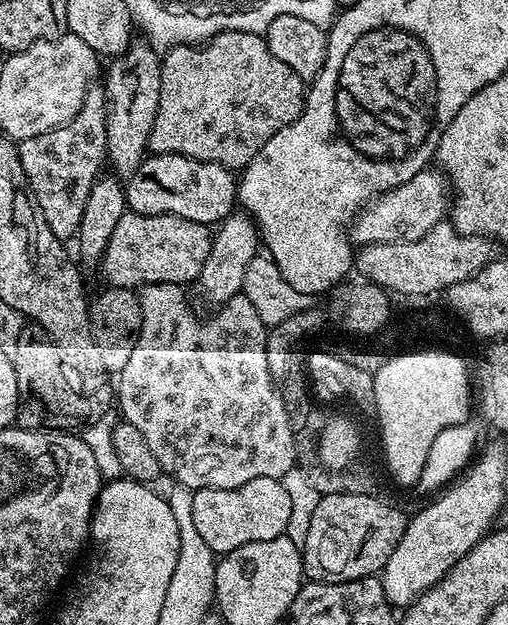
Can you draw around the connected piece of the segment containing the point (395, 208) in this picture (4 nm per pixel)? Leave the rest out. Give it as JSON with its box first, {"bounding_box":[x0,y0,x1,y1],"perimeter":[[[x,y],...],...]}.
{"bounding_box":[350,169,450,244],"perimeter":[[[425,169],[394,189],[372,200],[350,224],[353,244],[405,243],[420,240],[434,227],[443,222],[450,209],[450,186],[439,170]]]}

